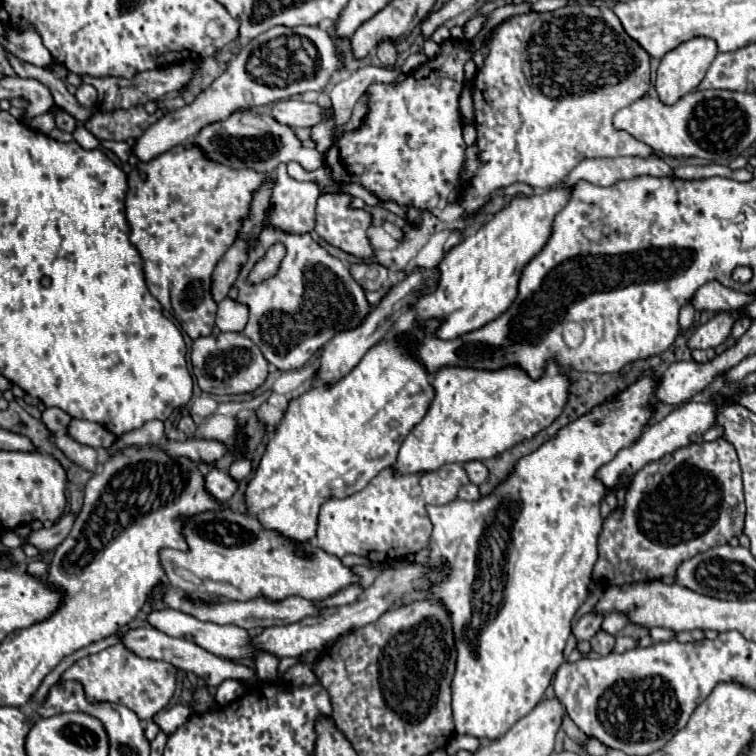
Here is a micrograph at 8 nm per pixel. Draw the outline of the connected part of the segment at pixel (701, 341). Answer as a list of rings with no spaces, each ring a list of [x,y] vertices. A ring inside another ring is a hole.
[[[722,312],[722,314],[716,314],[712,320],[708,320],[706,324],[700,324],[692,330],[690,338],[688,338],[688,348],[694,350],[694,348],[716,348],[718,344],[722,344],[730,330],[732,330],[732,324],[738,320],[738,312]]]

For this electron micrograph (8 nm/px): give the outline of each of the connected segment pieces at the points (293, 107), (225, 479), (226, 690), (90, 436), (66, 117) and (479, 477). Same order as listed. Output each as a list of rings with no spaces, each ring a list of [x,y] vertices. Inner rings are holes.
[[[280,100],[280,102],[272,104],[270,116],[274,116],[274,120],[278,120],[280,124],[286,124],[290,128],[298,128],[298,126],[310,128],[320,122],[322,112],[320,112],[318,104],[314,104],[314,102]]]
[[[212,468],[206,476],[206,490],[210,492],[210,496],[214,496],[214,500],[218,502],[226,502],[228,498],[232,498],[232,494],[236,492],[236,486],[238,482],[232,480],[228,476],[228,472],[220,470],[220,468]]]
[[[224,680],[218,686],[214,700],[218,702],[218,706],[226,706],[226,704],[234,702],[238,696],[242,696],[242,692],[244,692],[244,684],[240,680]]]
[[[78,418],[70,420],[68,436],[90,448],[112,448],[116,440],[116,436],[108,428],[102,428],[102,424],[94,424],[90,420],[78,420]]]
[[[52,106],[52,112],[54,112],[56,126],[58,126],[60,130],[64,130],[64,132],[74,132],[74,128],[76,128],[76,120],[74,120],[74,118],[72,118],[68,112],[58,110],[56,106]]]
[[[476,460],[466,462],[466,464],[464,464],[464,470],[466,470],[466,474],[468,474],[468,478],[470,478],[472,484],[482,484],[482,482],[486,482],[486,478],[488,478],[486,466],[484,466],[482,462],[476,462]]]

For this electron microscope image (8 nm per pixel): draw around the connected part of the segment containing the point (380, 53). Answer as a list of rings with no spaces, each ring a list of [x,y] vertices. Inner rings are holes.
[[[380,40],[376,46],[376,56],[384,66],[396,66],[396,48],[390,40]]]

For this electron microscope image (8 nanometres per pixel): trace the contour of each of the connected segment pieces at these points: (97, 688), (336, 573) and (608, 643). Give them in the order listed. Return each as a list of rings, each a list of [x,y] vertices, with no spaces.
[[[114,644],[98,654],[90,654],[74,662],[62,674],[62,680],[78,680],[82,682],[84,692],[90,700],[124,704],[140,720],[150,720],[156,712],[160,712],[170,702],[176,688],[176,668],[160,660],[140,658],[128,652],[124,644]]]
[[[228,508],[218,512],[200,512],[198,516],[188,516],[182,520],[182,536],[188,544],[186,552],[164,548],[160,550],[160,564],[170,586],[182,588],[198,598],[230,598],[230,600],[252,600],[264,596],[268,600],[284,600],[288,596],[302,596],[308,600],[322,600],[348,584],[358,582],[358,576],[340,562],[340,558],[320,550],[310,542],[292,542],[278,532],[264,530],[260,522],[250,514],[238,514]]]
[[[600,630],[596,636],[592,636],[590,646],[592,646],[592,650],[594,650],[596,654],[606,656],[606,654],[610,654],[610,652],[612,652],[614,636],[612,636],[612,634],[608,634],[608,632],[602,632],[602,630]]]

